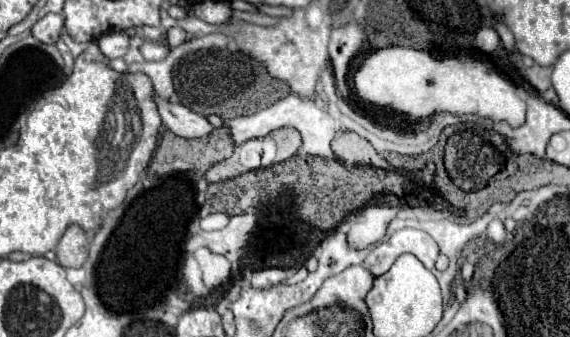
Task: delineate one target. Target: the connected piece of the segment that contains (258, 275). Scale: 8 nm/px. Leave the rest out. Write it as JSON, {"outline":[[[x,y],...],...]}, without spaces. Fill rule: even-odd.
{"outline":[[[267,268],[267,270],[257,270],[249,274],[249,282],[257,290],[267,290],[285,280],[285,270],[281,268]]]}

